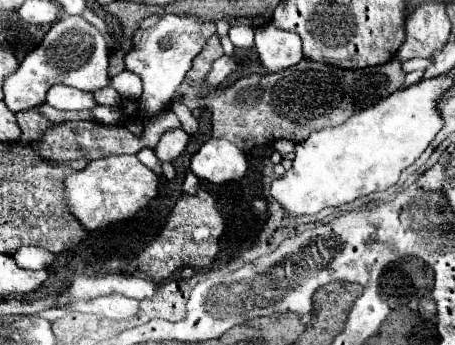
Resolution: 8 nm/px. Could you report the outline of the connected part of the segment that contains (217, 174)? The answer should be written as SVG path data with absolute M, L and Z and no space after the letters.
M209 139L191 159L191 171L209 183L237 181L247 171L245 155L225 139Z

